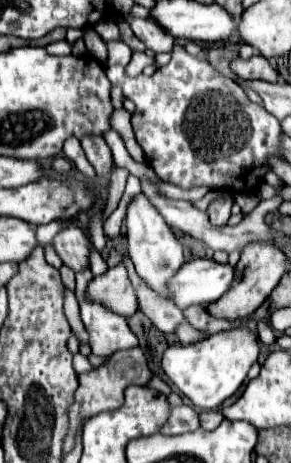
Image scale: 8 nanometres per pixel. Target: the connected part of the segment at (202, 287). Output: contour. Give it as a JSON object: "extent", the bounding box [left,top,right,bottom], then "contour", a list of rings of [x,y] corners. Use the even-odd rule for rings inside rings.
{"extent":[168,257,234,309],"contour":[[[200,257],[182,265],[168,285],[168,295],[180,309],[186,309],[190,305],[218,301],[230,289],[232,281],[234,265]]]}

